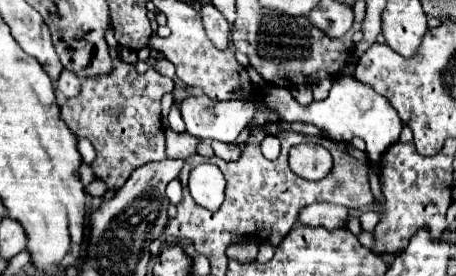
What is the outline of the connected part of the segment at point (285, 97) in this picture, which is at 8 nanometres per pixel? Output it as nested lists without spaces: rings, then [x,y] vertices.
[[[351,75],[337,77],[337,81],[333,81],[333,87],[327,99],[313,101],[311,105],[305,105],[305,107],[295,101],[289,89],[275,87],[275,85],[267,85],[259,95],[259,99],[263,99],[263,107],[267,107],[269,113],[275,113],[281,121],[287,121],[287,123],[299,121],[299,123],[315,125],[325,133],[329,133],[333,141],[351,141],[353,137],[361,137],[367,143],[367,155],[373,163],[379,163],[383,151],[387,151],[391,143],[399,141],[399,133],[403,129],[403,121],[399,119],[391,103],[375,89],[359,83]]]

